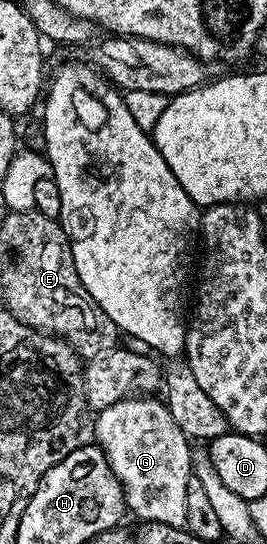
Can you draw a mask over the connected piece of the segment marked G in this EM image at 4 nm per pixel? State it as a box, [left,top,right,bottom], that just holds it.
[94,397,192,528]

